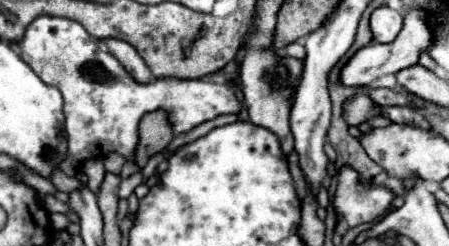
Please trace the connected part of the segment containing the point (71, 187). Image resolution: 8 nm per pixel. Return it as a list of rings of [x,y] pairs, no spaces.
[[[55,170],[55,172],[53,172],[51,182],[53,182],[61,192],[67,192],[67,194],[71,194],[71,192],[75,192],[75,190],[79,190],[79,188],[83,186],[83,182],[81,182],[81,180],[71,178],[71,176],[63,174],[61,170]]]

